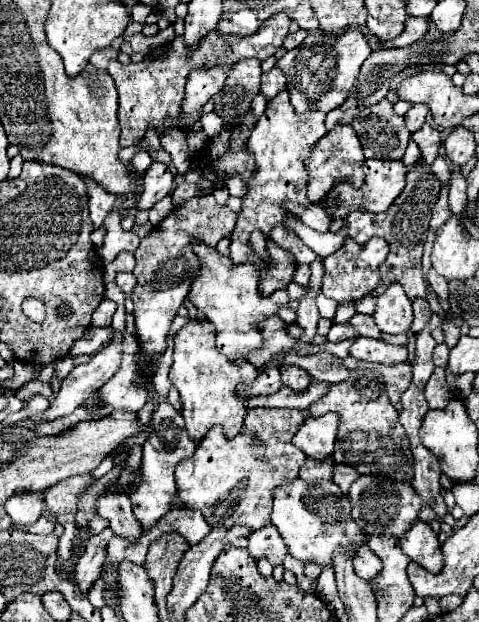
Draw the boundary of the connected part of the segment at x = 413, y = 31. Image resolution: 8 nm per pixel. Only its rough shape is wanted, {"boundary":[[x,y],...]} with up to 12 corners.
{"boundary":[[407,18],[401,36],[379,42],[383,48],[409,46],[423,36],[427,18]]}

